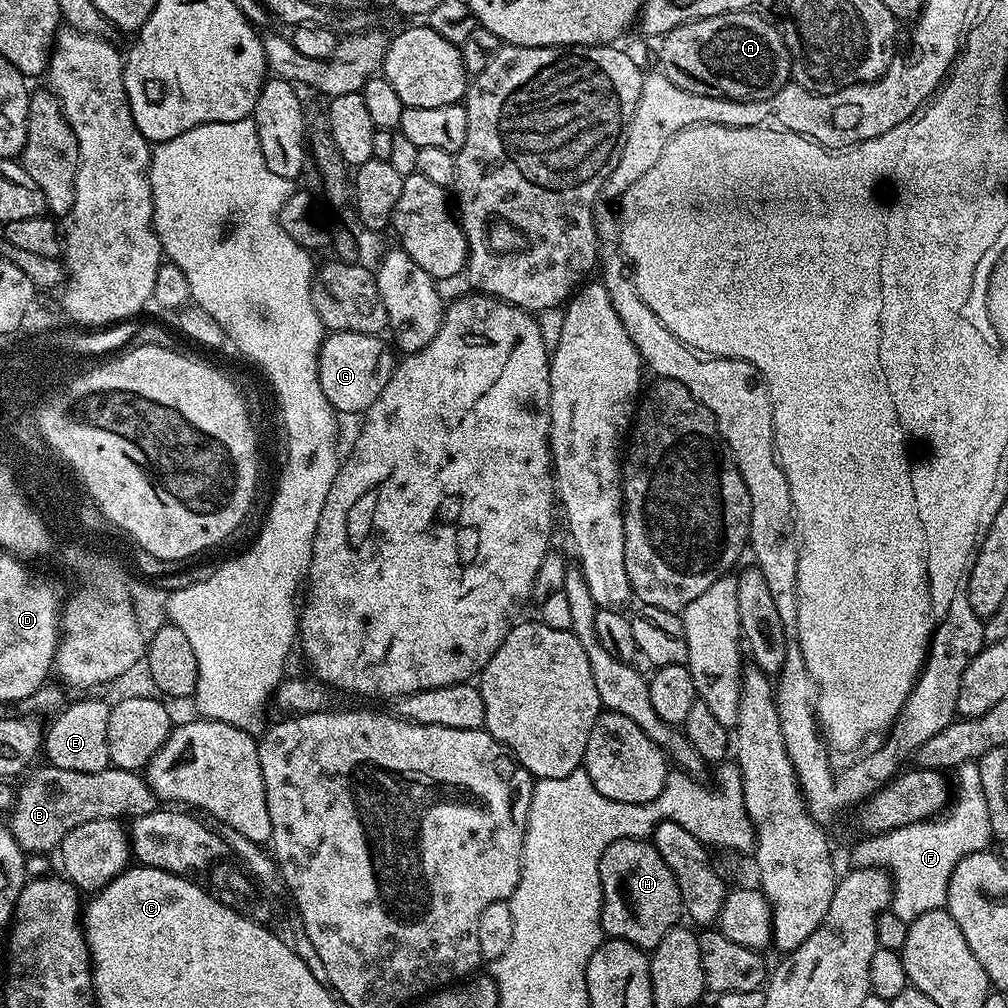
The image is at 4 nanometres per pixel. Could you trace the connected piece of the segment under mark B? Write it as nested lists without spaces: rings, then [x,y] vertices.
[[[43,766],[36,773],[33,771],[27,777],[24,785],[15,789],[15,800],[10,809],[10,818],[6,823],[18,846],[25,854],[52,854],[60,847],[60,843],[70,834],[70,830],[82,826],[86,822],[95,820],[123,821],[124,816],[135,818],[145,816],[157,811],[158,801],[156,795],[149,787],[147,779],[140,772],[131,772],[121,768],[106,767],[97,772],[79,772],[78,770],[62,770],[51,766]]]

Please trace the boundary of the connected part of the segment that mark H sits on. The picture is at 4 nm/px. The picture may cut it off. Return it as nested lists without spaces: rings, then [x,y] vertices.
[[[647,839],[619,840],[606,850],[600,859],[600,881],[602,882],[602,910],[600,925],[604,928],[605,937],[613,940],[625,940],[634,946],[651,950],[662,942],[669,928],[677,927],[679,916],[682,916],[680,891],[674,874],[670,874],[670,866],[662,862],[662,854]]]

